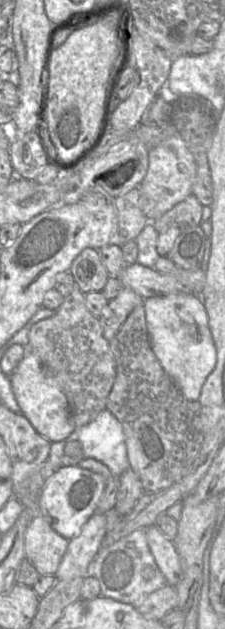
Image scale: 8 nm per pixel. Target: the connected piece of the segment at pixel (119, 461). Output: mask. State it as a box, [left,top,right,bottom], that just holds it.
[48,408,130,476]

